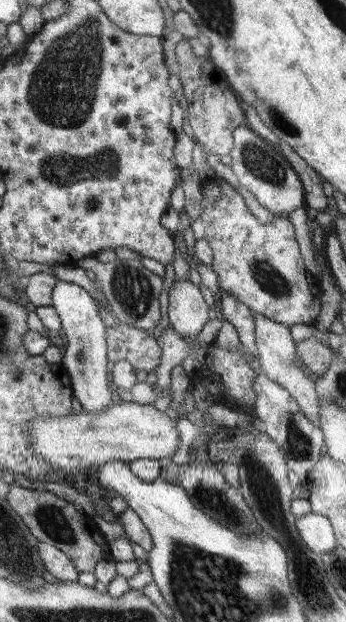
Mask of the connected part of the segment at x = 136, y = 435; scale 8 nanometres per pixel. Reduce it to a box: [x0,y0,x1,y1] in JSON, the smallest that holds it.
[26,401,179,480]

